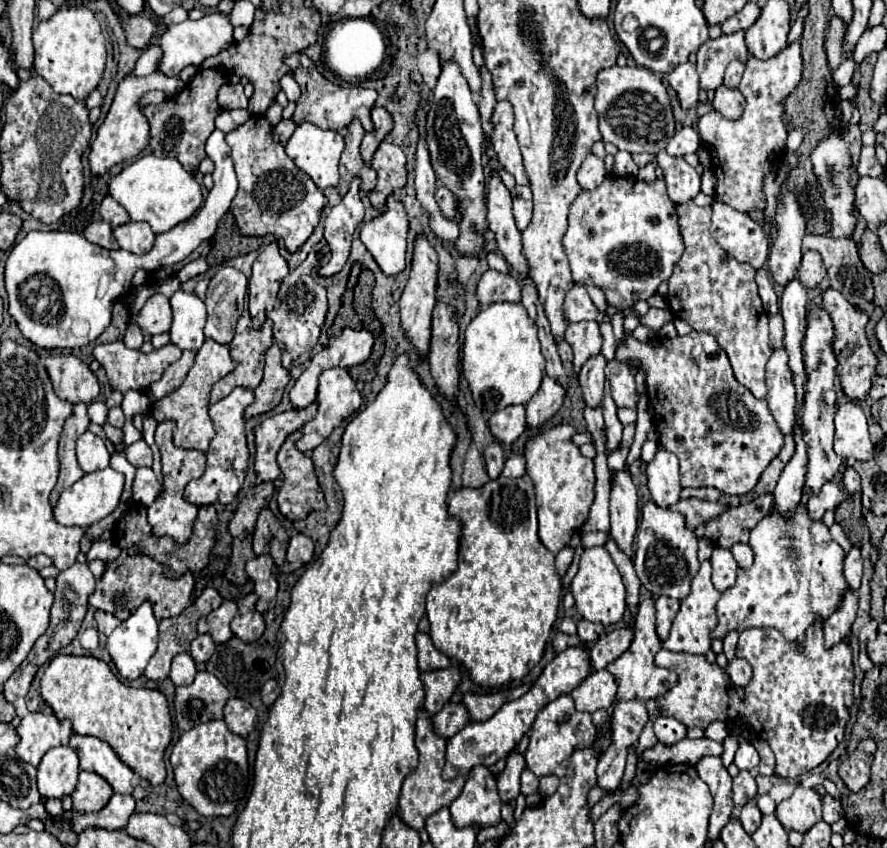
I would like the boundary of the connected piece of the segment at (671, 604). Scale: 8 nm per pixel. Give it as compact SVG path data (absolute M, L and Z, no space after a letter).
M659 597L655 601L655 609L657 609L657 635L661 641L665 641L669 637L671 623L679 611L679 601L669 597Z

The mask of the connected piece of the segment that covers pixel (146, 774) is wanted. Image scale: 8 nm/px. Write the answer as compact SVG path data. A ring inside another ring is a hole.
M57 655L45 669L41 695L57 717L73 723L75 733L107 741L119 759L151 785L165 781L165 749L173 737L173 721L167 697L161 691L135 689L121 683L101 659Z

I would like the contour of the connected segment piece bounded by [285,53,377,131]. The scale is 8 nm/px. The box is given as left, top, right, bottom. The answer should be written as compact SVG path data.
M295 53L285 61L291 71L295 81L301 87L301 97L297 101L297 111L293 115L293 121L297 125L309 121L315 123L321 129L333 129L333 131L343 131L355 117L363 123L365 131L373 131L373 121L371 121L371 107L377 101L377 91L375 89L365 89L365 87L339 87L331 81L327 81L315 67L315 63L305 55L305 53Z

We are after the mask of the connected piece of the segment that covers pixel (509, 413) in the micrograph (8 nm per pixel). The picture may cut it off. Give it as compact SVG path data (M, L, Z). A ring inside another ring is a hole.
M511 405L503 411L493 413L489 419L489 429L491 429L493 437L505 445L515 443L521 437L521 433L525 431L525 427L527 427L527 423L525 423L523 405Z

